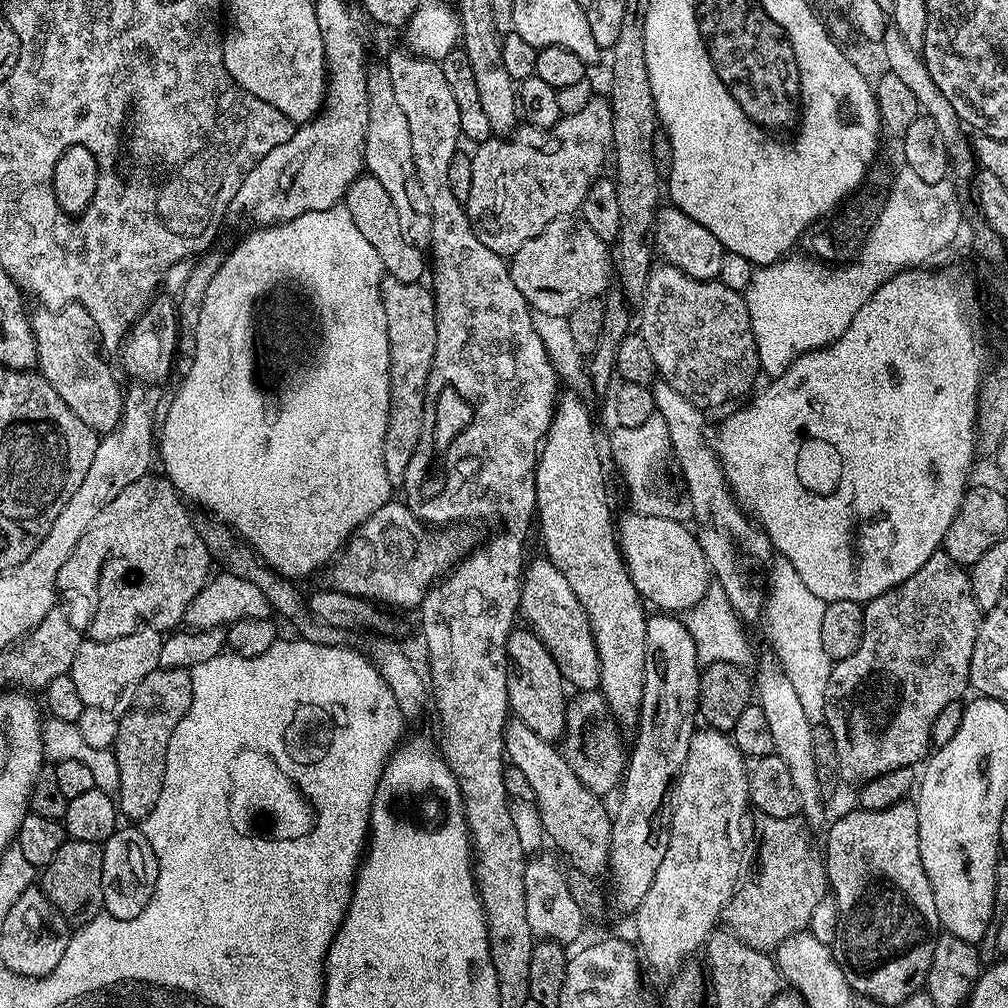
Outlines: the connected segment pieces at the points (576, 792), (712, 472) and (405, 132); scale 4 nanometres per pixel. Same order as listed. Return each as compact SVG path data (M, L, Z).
M509 719L504 726L504 754L507 763L522 770L534 789L534 803L542 818L545 837L556 843L555 851L568 859L573 869L593 878L600 878L603 872L605 875L609 871L612 833L612 816L609 809L608 812L604 809L605 801L578 782L578 774L570 770L563 751L555 743L538 738L530 726L518 719Z
M656 382L651 385L651 389L656 411L666 420L675 467L676 464L680 467L684 484L688 487L688 500L696 515L696 541L706 554L711 575L720 579L719 589L741 621L759 621L764 611L766 592L762 587L761 577L760 580L756 577L756 571L760 567L763 569L773 559L774 549L770 538L740 507L728 485L724 468L716 457L715 447L710 446L709 433L708 436L704 433L705 413L686 402L686 398L682 398L682 394L678 394L678 390L674 390L669 384Z
M387 67L368 69L368 129L364 167L390 194L396 194L403 180L415 181L414 154L410 150L410 130L406 126L406 114L398 107L394 98L394 86L390 82Z

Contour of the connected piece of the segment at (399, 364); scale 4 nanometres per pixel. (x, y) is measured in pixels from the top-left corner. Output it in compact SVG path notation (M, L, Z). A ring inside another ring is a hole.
M391 278L385 279L380 285L380 297L386 310L386 326L388 327L388 341L390 342L390 414L388 415L388 429L384 439L384 465L386 474L394 486L404 483L404 475L410 466L410 458L421 447L420 435L424 432L424 420L426 424L426 412L424 416L424 400L426 401L426 389L430 370L434 362L434 350L438 342L438 330L436 329L436 301L423 283L398 282Z

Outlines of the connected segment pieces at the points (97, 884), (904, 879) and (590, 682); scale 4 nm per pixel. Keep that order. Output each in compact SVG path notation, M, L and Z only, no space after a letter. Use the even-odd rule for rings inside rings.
M68 838L58 850L58 854L54 854L48 867L43 869L44 883L42 883L42 889L46 898L73 925L87 925L89 920L97 919L101 915L104 906L104 899L102 898L103 853L104 850L101 845Z
M911 799L899 800L894 806L882 810L866 810L857 807L856 812L848 812L840 816L832 824L828 832L828 852L826 848L826 867L828 870L828 886L831 895L835 896L840 911L840 925L834 945L834 955L846 982L852 987L856 996L866 996L871 1000L877 1000L881 1006L898 1006L910 994L921 991L925 987L930 970L930 962L934 958L934 946L937 936L941 935L942 929L938 910L934 906L934 890L930 886L930 878L922 866L922 854L920 853L920 839L918 838L918 810Z
M547 558L539 559L533 564L531 561L524 569L519 615L528 619L527 627L552 651L565 681L581 692L595 692L600 687L600 659L590 618L586 616L586 610L582 610L582 602L574 598L570 582L562 578L560 571Z

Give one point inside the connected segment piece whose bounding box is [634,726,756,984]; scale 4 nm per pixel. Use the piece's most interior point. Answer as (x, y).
(709, 851)

